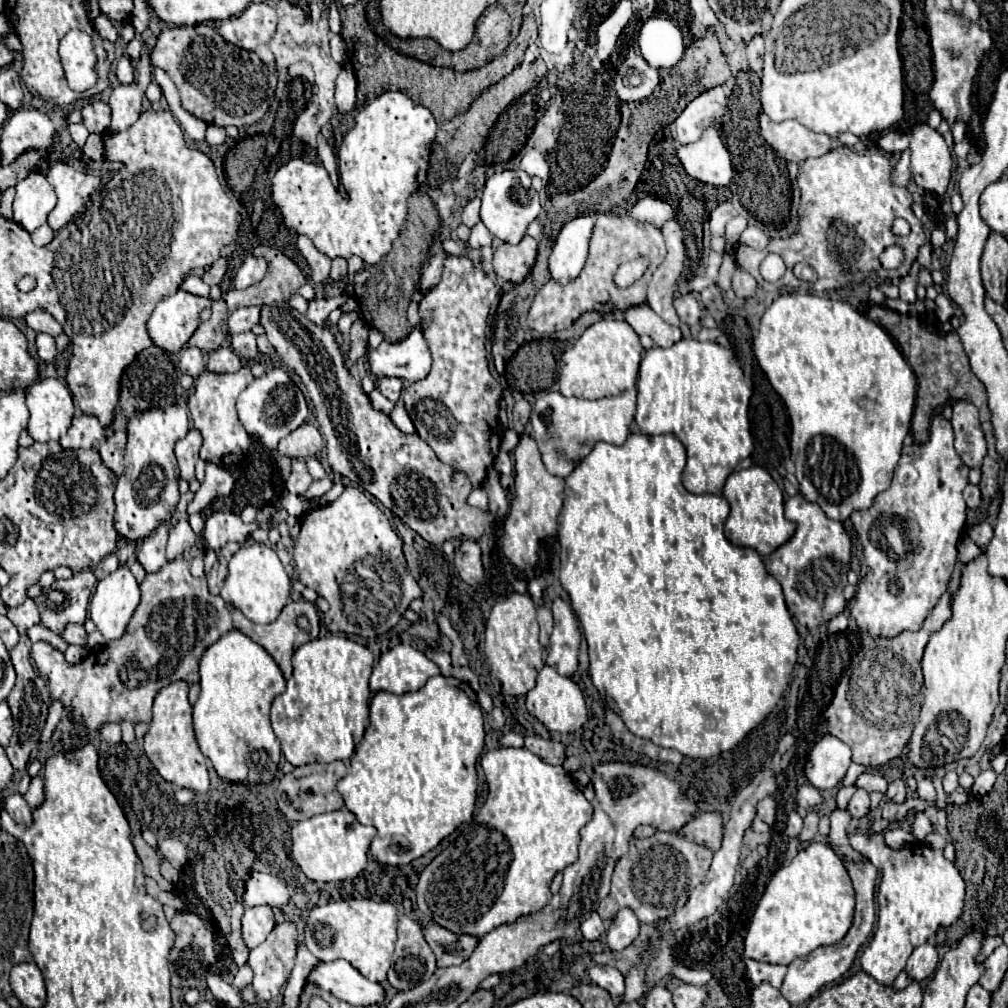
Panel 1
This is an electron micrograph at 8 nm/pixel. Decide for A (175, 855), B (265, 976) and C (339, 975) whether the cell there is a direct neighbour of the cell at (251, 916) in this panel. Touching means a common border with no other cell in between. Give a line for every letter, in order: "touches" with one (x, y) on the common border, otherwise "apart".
A: apart
B: touches (264, 940)
C: apart

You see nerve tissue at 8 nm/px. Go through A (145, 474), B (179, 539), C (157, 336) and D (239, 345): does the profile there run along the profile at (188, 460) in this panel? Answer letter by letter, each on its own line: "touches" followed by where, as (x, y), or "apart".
A: touches (174, 451)
B: apart
C: apart
D: apart

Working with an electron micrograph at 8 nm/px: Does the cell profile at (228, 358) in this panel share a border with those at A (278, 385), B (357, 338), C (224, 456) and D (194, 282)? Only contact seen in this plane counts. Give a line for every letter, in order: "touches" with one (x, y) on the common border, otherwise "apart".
A: apart
B: apart
C: touches (225, 372)
D: apart

